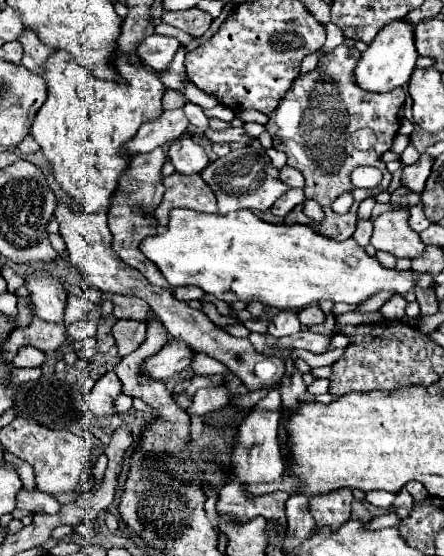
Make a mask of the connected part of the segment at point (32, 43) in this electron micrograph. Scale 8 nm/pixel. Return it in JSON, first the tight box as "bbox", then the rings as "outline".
{"bbox":[20,29,54,75],"outline":[[[24,29],[24,33],[20,35],[20,43],[24,47],[24,57],[22,57],[22,65],[36,73],[36,75],[44,75],[44,65],[46,65],[46,59],[54,53],[52,47],[40,43],[40,39],[30,31],[30,29]]]}

